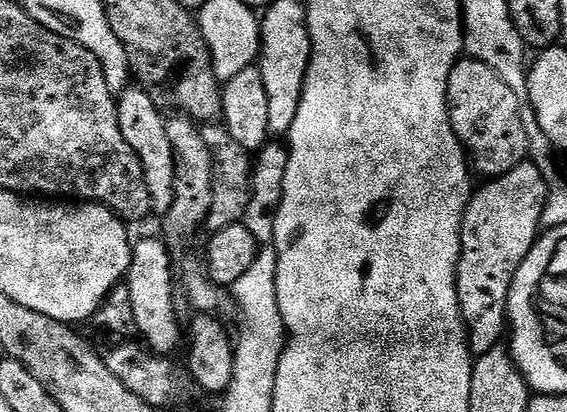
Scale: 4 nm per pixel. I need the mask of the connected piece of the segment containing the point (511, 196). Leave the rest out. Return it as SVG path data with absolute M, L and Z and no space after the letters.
M531 161L486 183L486 187L474 190L465 207L461 256L457 262L457 296L469 337L469 352L475 357L495 349L502 342L501 334L506 334L513 278L539 238L543 205L549 192L543 173Z

